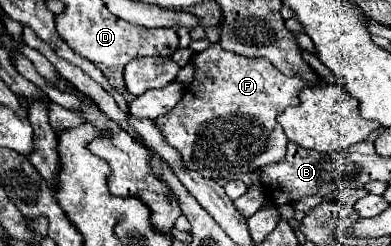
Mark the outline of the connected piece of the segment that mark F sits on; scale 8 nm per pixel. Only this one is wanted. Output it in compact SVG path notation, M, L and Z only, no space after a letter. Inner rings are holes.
M213 44L205 52L195 54L195 80L189 86L185 86L179 104L165 116L155 120L155 126L161 130L165 142L181 154L185 168L199 172L203 178L231 178L235 174L253 172L267 164L279 162L285 156L287 138L281 126L277 126L275 118L287 106L295 106L299 102L297 92L301 92L301 88L305 86L305 80L297 76L287 78L281 72L277 72L275 66L269 66L261 58L251 60L223 50L221 44Z

